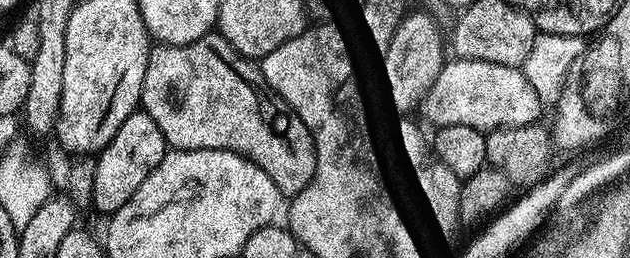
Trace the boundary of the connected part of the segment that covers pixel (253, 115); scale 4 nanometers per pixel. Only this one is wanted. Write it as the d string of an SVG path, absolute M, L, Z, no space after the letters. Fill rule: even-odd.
M207 39L180 47L152 46L145 79L139 93L141 109L157 125L168 148L177 151L221 149L237 153L269 173L280 196L294 197L305 189L315 171L314 162L298 159L295 151L267 124L259 108L259 95L251 83L230 63L219 56Z

